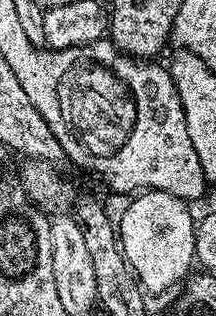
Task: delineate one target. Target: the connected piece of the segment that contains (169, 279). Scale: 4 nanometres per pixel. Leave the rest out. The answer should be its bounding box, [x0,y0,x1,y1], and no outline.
[119,189,197,293]

